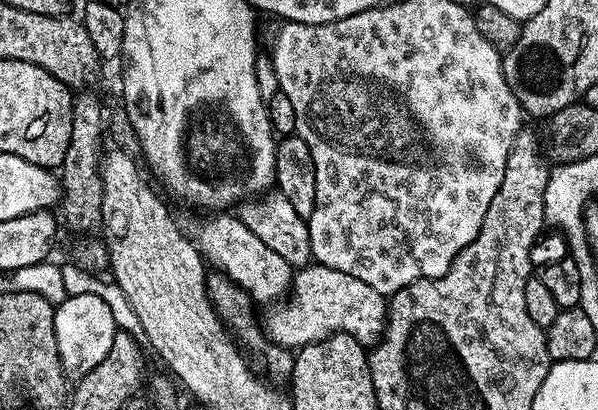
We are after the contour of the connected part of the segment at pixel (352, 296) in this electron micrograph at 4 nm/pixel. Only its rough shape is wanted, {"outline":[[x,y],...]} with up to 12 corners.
{"outline":[[318,265],[294,272],[265,334],[298,349],[349,333],[370,349],[388,300]]}

